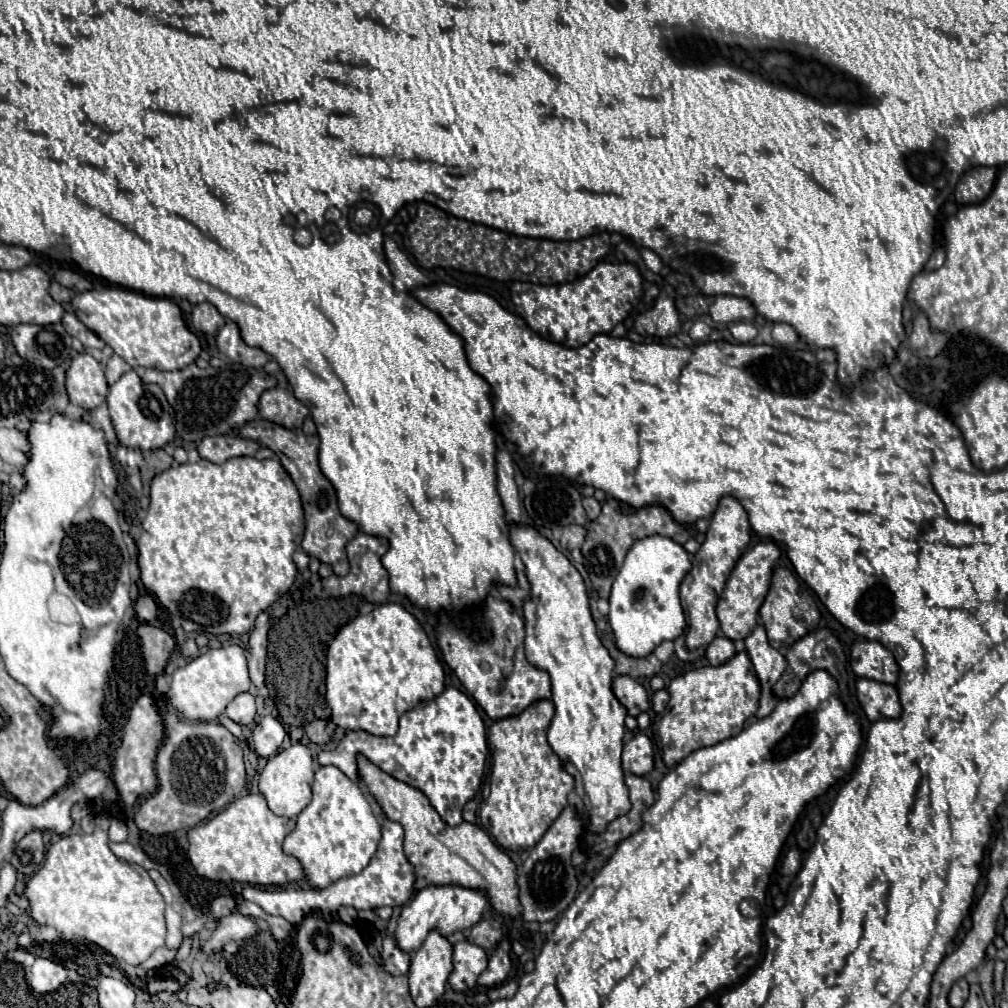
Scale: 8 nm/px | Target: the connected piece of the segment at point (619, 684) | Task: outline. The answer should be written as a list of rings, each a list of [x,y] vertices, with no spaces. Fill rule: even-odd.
[[[617,676],[613,680],[613,692],[631,716],[639,716],[641,712],[649,710],[649,696],[647,696],[645,688],[639,682],[635,682],[633,678]]]

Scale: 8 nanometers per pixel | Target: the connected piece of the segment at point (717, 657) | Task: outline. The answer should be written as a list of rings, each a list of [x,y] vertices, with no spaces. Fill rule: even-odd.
[[[717,636],[717,638],[711,640],[711,644],[707,646],[707,650],[705,650],[705,660],[707,660],[711,666],[723,664],[723,662],[727,662],[735,652],[737,652],[737,650],[735,650],[735,646],[733,646],[733,642],[731,642],[729,638]]]

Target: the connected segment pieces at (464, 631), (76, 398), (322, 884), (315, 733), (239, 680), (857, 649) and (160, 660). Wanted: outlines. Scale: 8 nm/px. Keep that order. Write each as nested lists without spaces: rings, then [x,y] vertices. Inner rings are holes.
[[[489,594],[483,602],[465,610],[441,608],[435,630],[445,662],[491,720],[517,716],[533,702],[551,698],[549,674],[525,658],[523,616],[507,600]]]
[[[79,352],[67,368],[65,388],[71,404],[85,410],[97,408],[107,398],[107,380],[101,364],[87,352]]]
[[[319,766],[315,772],[315,782],[313,782],[313,800],[311,804],[297,816],[297,828],[285,838],[283,842],[283,852],[295,856],[305,870],[305,880],[313,888],[327,888],[339,878],[355,876],[359,874],[371,860],[371,856],[377,850],[377,844],[381,840],[381,824],[377,816],[371,810],[369,800],[361,792],[359,784],[349,780],[339,768],[335,766]]]
[[[315,720],[315,722],[311,722],[311,724],[305,726],[305,732],[307,732],[307,736],[309,736],[311,742],[323,744],[323,742],[329,742],[333,738],[335,724],[327,722],[327,720]]]
[[[229,644],[223,648],[207,650],[205,654],[193,658],[183,668],[175,670],[171,688],[169,688],[169,702],[189,720],[215,720],[227,704],[241,692],[251,690],[251,680],[247,674],[247,658],[245,650],[237,644]]]
[[[861,640],[853,644],[851,670],[861,678],[871,678],[887,684],[895,684],[899,676],[899,668],[893,654],[883,644],[869,640]]]
[[[141,624],[137,630],[141,638],[143,658],[149,674],[161,674],[169,662],[171,652],[175,650],[175,640],[163,628],[155,628],[151,624]]]

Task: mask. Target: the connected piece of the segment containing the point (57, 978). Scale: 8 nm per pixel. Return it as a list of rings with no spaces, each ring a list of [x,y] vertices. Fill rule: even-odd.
[[[45,958],[35,960],[35,964],[29,972],[29,978],[27,978],[27,984],[31,984],[31,990],[37,996],[53,992],[66,982],[68,982],[67,969],[61,964],[45,960]]]

